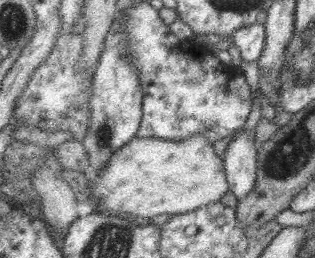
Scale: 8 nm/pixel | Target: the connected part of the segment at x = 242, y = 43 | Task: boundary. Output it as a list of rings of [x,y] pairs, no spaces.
[[[255,24],[241,28],[233,35],[234,43],[242,52],[247,62],[260,62],[265,53],[268,41],[268,27],[266,24]]]

